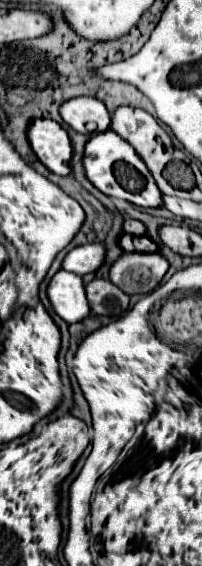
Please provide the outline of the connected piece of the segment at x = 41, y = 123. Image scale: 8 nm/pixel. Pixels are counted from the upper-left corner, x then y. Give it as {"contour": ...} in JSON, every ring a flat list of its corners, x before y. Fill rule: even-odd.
{"contour":[[32,119,28,123,28,141,36,157,56,175,70,175,72,145,68,133,52,119]]}

